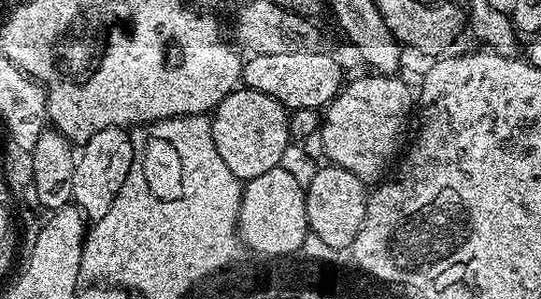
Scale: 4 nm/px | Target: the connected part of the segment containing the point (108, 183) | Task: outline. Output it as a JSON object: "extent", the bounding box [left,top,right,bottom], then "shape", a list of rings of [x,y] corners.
{"extent":[71,127,136,221],"shape":[[[121,127],[102,129],[92,134],[79,150],[71,179],[71,198],[89,220],[95,221],[106,215],[122,183],[126,181],[136,156],[136,148],[134,149],[129,135],[131,134]]]}

